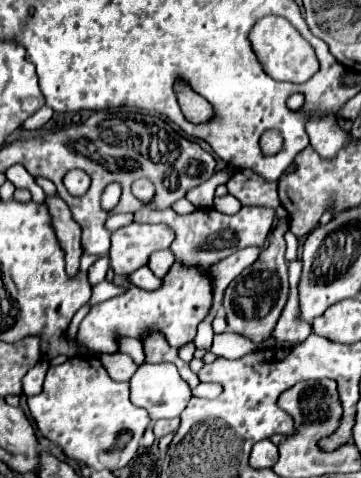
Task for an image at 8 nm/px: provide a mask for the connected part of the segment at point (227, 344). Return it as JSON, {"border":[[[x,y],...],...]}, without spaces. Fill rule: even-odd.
{"border":[[[220,333],[214,335],[214,345],[212,345],[212,353],[218,357],[228,357],[228,359],[240,359],[244,357],[244,353],[252,353],[256,349],[256,345],[252,345],[252,341],[248,341],[246,337],[240,337],[238,333]]]}

